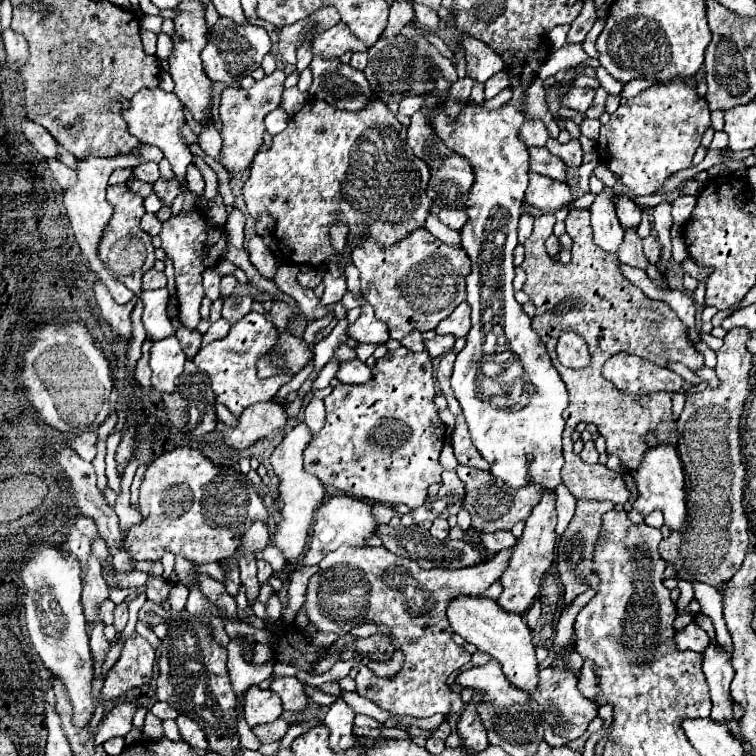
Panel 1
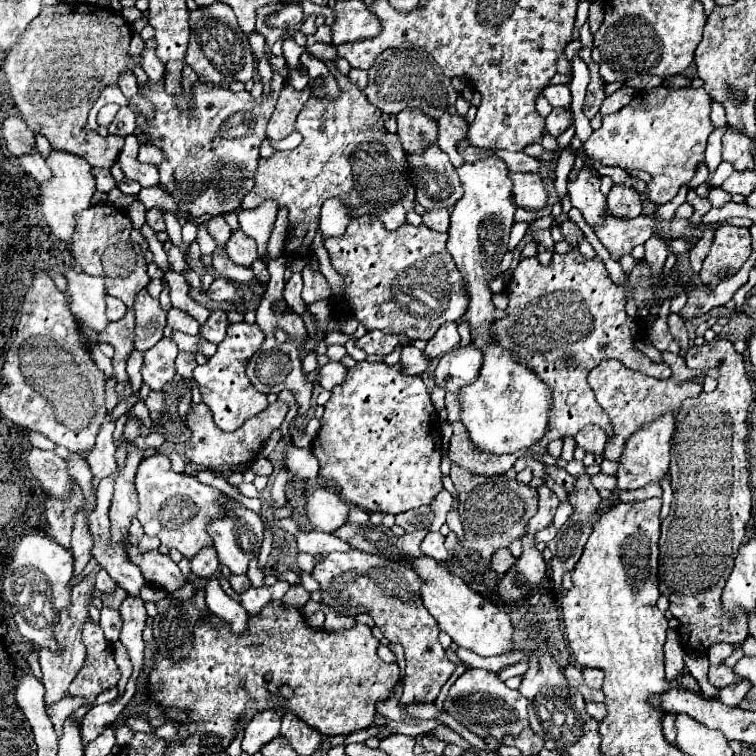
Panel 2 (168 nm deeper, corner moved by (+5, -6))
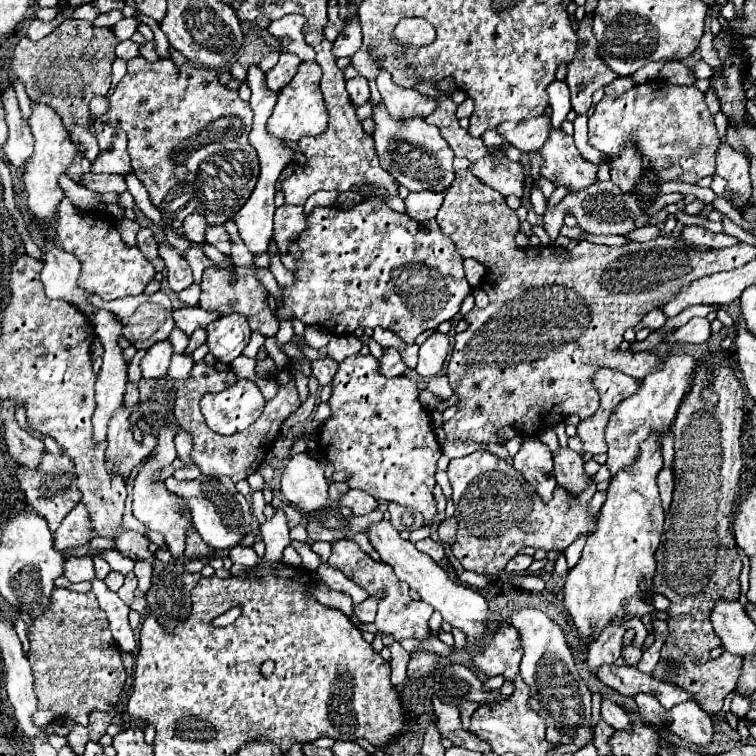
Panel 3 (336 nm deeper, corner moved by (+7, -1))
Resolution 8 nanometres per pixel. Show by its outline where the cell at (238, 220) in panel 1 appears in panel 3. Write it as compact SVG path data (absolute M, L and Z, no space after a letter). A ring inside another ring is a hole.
M189 215L183 221L183 235L191 243L203 243L205 241L205 229L207 229L207 223L201 215Z

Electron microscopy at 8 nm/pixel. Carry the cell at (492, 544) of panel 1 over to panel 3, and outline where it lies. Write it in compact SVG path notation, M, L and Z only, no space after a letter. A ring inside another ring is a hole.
M517 555L515 559L511 559L511 561L507 563L505 571L507 571L507 573L511 573L511 575L525 573L525 571L527 571L527 567L529 567L531 563L533 563L533 557L529 557L529 555Z

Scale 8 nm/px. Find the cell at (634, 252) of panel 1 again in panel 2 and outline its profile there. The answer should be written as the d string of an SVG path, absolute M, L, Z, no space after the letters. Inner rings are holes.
M607 212L605 224L597 226L595 234L601 240L601 244L609 250L611 258L619 260L625 254L631 254L631 250L637 244L645 244L655 230L657 230L657 220L651 216L621 220L615 218L611 212Z

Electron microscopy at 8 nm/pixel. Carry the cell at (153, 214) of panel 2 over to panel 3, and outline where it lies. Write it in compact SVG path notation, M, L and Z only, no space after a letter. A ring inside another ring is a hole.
M143 227L139 233L137 233L137 247L139 251L145 255L145 259L149 259L157 271L163 271L165 269L165 263L163 259L157 255L157 241L155 241L155 235L149 227Z

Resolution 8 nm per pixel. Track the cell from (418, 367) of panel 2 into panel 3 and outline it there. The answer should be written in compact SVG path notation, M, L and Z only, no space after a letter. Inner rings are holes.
M389 347L389 349L383 351L383 357L379 359L379 371L381 371L381 375L385 375L385 377L399 377L399 375L405 373L405 369L407 367L405 367L401 355L393 347Z

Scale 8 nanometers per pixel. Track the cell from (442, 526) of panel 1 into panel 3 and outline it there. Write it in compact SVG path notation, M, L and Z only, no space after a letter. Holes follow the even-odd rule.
M427 537L427 539L421 539L419 543L415 543L415 547L417 547L421 553L429 553L429 557L433 557L435 561L441 561L441 559L445 557L441 543L433 541L431 537Z

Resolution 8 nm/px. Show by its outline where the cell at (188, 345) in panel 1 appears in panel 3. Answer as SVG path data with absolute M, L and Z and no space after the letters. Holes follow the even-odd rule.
M173 355L171 359L171 367L169 367L169 377L173 379L187 379L189 371L193 367L193 359L187 355Z

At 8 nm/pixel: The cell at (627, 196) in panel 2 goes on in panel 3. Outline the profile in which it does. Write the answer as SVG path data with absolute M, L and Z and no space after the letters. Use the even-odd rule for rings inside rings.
M625 143L625 151L611 159L611 181L623 191L631 193L635 183L643 173L641 155L637 155L637 147L633 143Z

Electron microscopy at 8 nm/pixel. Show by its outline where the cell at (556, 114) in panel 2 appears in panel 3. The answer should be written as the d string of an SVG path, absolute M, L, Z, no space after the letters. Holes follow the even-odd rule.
M541 115L519 123L505 121L501 123L501 127L497 127L497 133L519 151L529 153L529 151L537 151L541 143L545 143L545 139L549 137L549 125L551 125L549 117Z

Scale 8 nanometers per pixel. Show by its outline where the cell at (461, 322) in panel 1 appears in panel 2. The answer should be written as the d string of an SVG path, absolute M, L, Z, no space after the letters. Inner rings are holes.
M447 322L447 324L443 324L443 326L435 332L435 336L429 340L429 344L427 344L427 348L425 348L425 354L427 354L429 358L443 356L443 354L447 354L449 350L453 350L453 348L459 344L459 340L461 340L461 336L459 336L459 332L457 332L457 322Z

